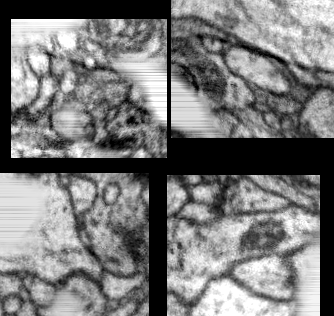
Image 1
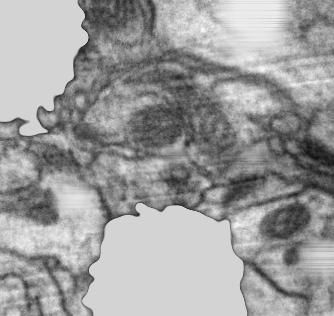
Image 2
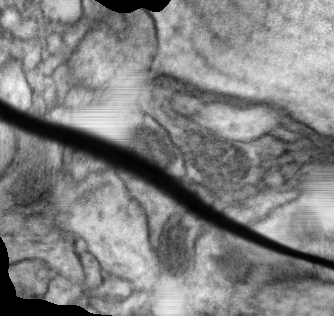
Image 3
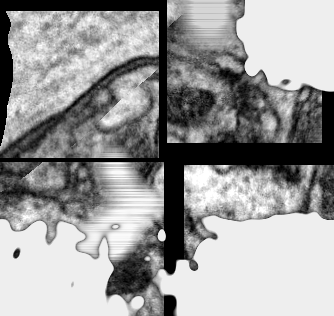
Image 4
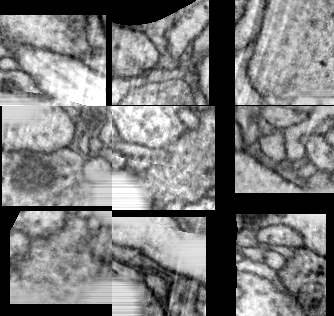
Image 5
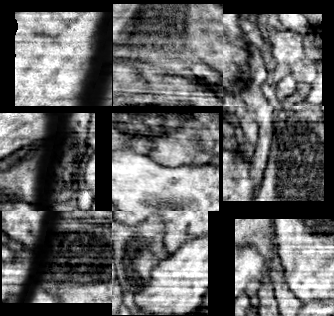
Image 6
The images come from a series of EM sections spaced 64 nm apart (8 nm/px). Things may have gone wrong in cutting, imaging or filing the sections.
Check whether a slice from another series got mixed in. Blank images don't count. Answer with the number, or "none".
5

